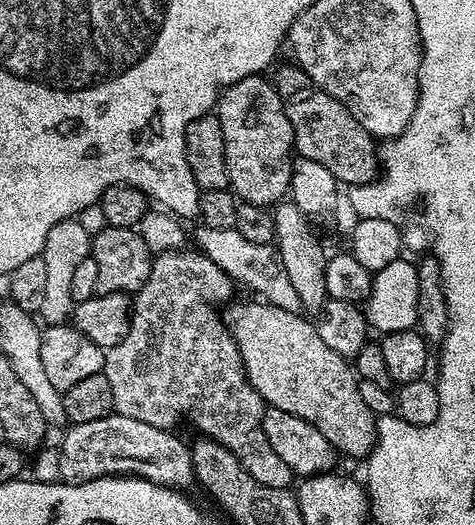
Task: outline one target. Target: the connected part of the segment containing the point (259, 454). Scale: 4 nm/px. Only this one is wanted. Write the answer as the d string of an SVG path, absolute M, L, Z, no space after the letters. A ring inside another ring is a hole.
M196 249L164 251L153 261L151 277L136 291L131 299L129 332L119 345L105 353L104 375L111 381L111 397L116 414L147 421L147 425L176 428L180 419L186 419L204 438L219 441L255 477L271 489L289 489L294 486L292 469L271 449L267 433L263 433L263 417L267 410L265 398L249 384L245 366L233 336L222 316L217 315L216 303L228 304L233 295L234 280L215 261Z

